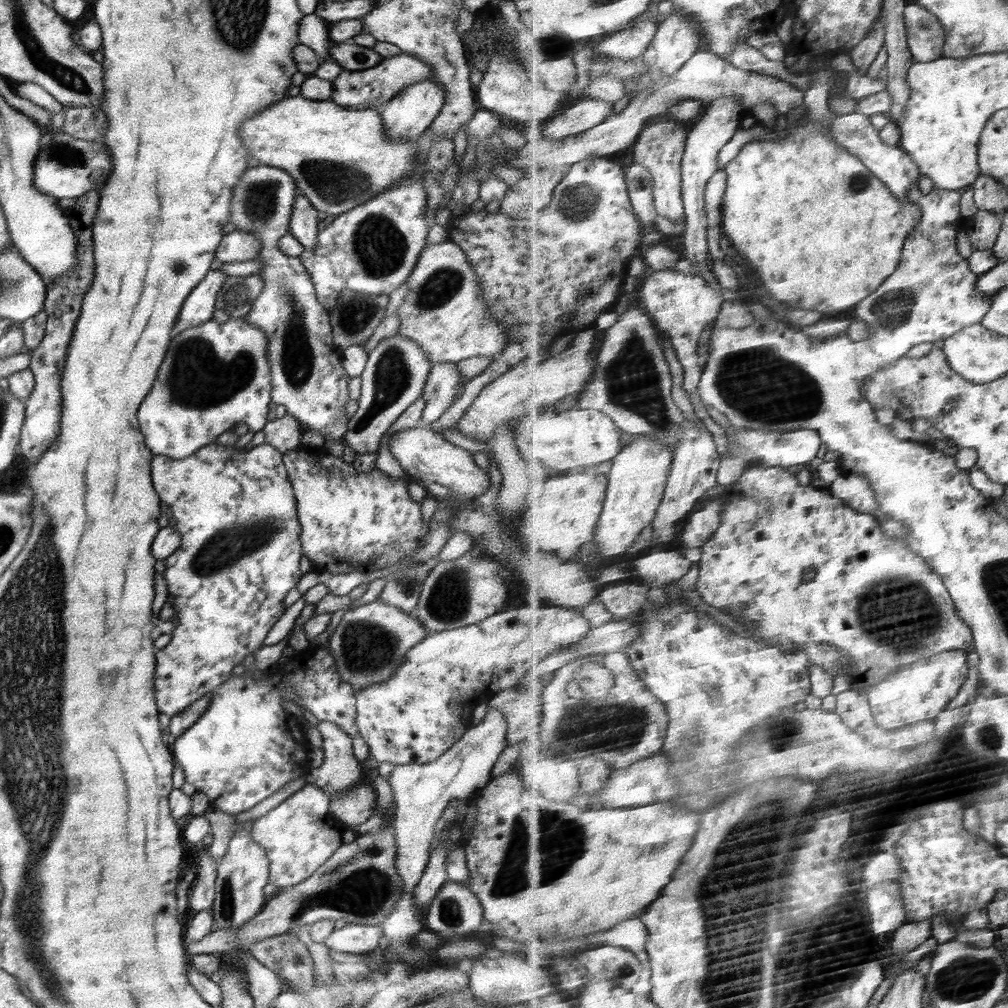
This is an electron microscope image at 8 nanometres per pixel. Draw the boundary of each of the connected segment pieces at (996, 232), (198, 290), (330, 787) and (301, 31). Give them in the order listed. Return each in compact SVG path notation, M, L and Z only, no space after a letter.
M978 211L973 213L969 233L976 250L993 249L1000 238L1004 220L1002 213L995 211Z
M210 269L190 294L184 300L178 321L173 326L173 332L170 337L174 339L180 332L186 331L186 328L193 328L196 325L213 319L216 297L222 284L226 282L228 276L222 269Z
M326 719L319 720L318 730L323 740L323 763L318 768L309 768L305 777L307 784L316 785L333 799L360 784L364 774L353 754L350 735Z
M316 13L304 15L300 20L298 28L299 42L311 48L321 61L330 59L328 50L334 44L330 35L328 35L330 25L322 17L318 17Z

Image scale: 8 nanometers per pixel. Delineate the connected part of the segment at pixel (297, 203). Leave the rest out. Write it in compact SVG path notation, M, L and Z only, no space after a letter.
M296 191L288 230L308 250L316 249L318 243L318 214L319 210L300 191Z

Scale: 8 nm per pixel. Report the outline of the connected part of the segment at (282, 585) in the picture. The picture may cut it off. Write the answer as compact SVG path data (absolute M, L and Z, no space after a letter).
M215 442L201 447L193 455L183 459L153 455L151 480L161 502L170 507L171 517L176 520L174 527L178 529L178 533L182 537L180 546L165 559L166 568L162 573L168 584L167 590L174 598L172 606L177 614L178 623L175 624L175 629L171 633L172 639L170 643L166 647L155 651L154 692L157 709L160 713L168 714L171 717L182 712L194 701L206 695L206 693L213 692L220 684L226 682L233 675L234 666L240 665L248 654L255 653L263 646L262 642L266 638L268 631L287 609L284 605L286 594L297 586L303 575L300 571L300 559L303 555L302 544L300 544L302 526L300 526L300 520L298 520L297 500L292 490L292 484L288 480L282 453L278 449L269 446L266 442L260 444L260 446L254 446L249 451L221 446Z

